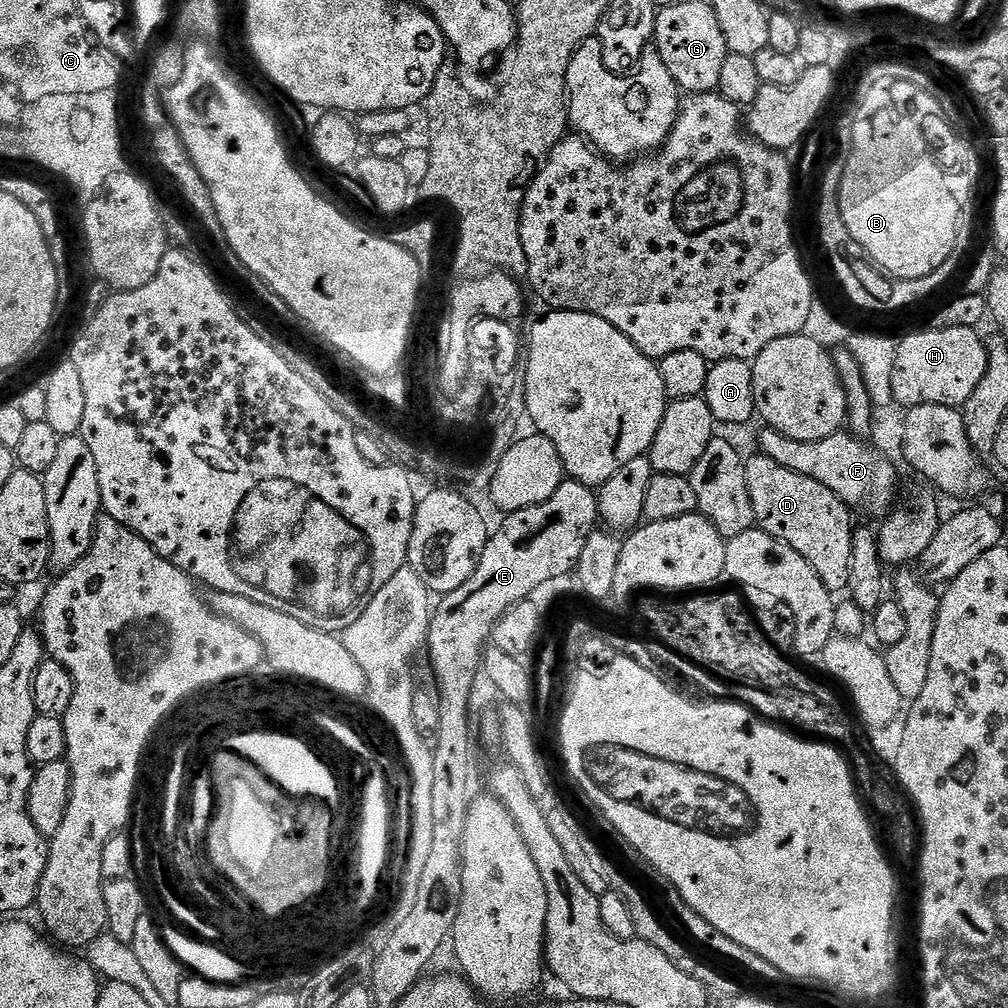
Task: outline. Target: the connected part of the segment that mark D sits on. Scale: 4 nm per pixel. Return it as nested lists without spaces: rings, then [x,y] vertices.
[[[755,455],[747,457],[744,469],[756,524],[766,534],[798,550],[798,554],[802,554],[802,558],[814,566],[814,574],[822,578],[828,592],[847,593],[854,531],[853,509],[822,482],[814,482],[814,478],[786,470],[786,466],[778,466],[778,462],[769,456]]]

